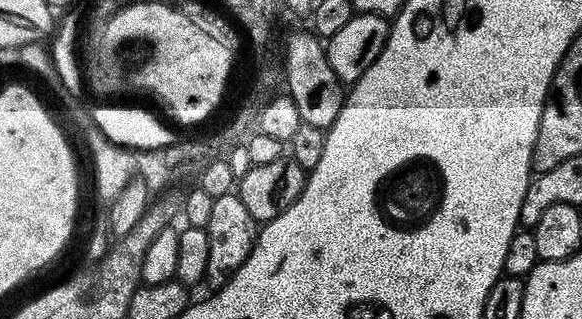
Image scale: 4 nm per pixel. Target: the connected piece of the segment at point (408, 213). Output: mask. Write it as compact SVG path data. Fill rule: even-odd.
M408 156L408 160L396 164L396 168L388 168L374 186L374 210L376 217L384 228L392 228L392 232L415 234L424 232L440 212L444 212L444 200L448 197L448 176L444 176L444 168L440 168L440 160L432 160L432 156Z

